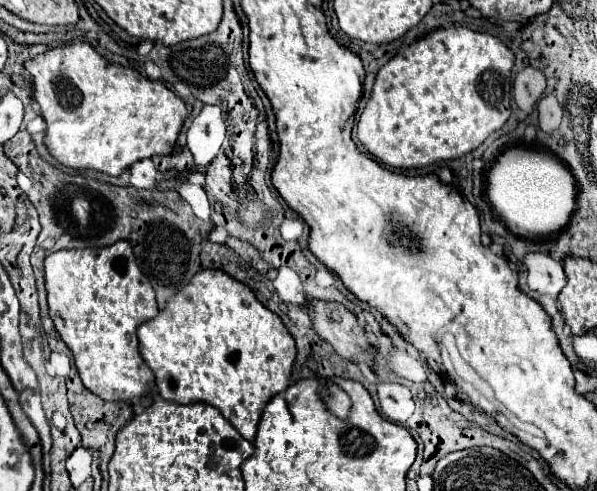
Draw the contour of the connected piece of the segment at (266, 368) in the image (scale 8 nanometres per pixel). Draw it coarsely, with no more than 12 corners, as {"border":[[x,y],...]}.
{"border":[[196,272],[136,334],[164,400],[250,442],[296,344],[246,284]]}

